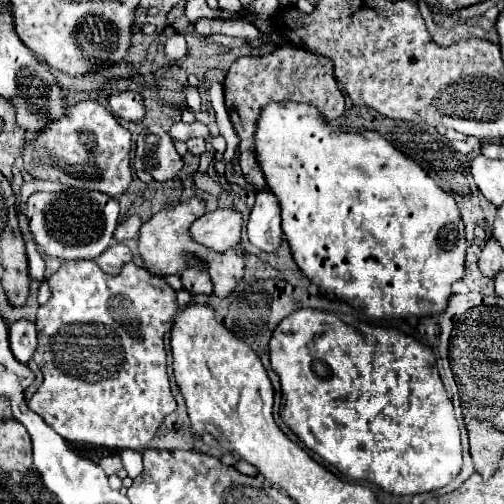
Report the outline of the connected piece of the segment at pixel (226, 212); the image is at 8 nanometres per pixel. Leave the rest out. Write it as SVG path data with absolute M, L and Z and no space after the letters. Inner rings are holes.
M218 208L196 220L190 232L196 242L216 252L224 252L240 242L242 214L234 208Z

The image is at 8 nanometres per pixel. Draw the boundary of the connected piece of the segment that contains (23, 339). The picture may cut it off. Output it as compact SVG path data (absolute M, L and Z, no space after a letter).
M16 320L10 326L10 348L16 360L28 364L36 350L36 326L32 320Z

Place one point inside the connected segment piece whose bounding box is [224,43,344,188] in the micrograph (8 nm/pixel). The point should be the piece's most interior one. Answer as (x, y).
(289, 73)

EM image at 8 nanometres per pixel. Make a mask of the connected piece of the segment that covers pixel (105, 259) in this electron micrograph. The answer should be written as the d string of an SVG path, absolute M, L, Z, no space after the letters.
M114 242L106 252L102 252L98 258L94 258L94 262L100 264L100 268L108 274L116 274L130 260L132 260L132 252L122 242Z

